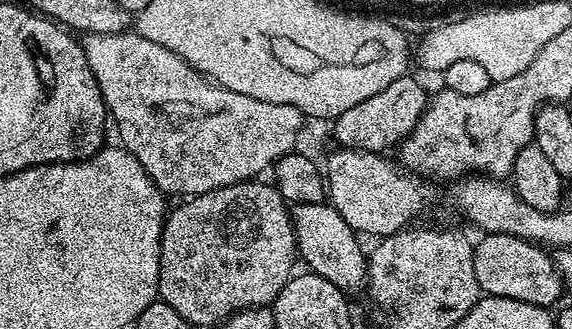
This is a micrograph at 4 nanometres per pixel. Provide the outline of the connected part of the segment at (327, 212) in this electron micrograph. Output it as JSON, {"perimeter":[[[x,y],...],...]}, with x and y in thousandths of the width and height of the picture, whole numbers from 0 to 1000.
{"perimeter":[[[579,617],[512,620],[507,644],[510,681],[517,687],[517,751],[528,793],[533,793],[544,827],[563,836],[563,848],[577,848],[584,872],[591,872],[603,897],[617,897],[638,875],[643,839],[640,769],[629,760],[631,723],[624,702],[593,650]]]}

